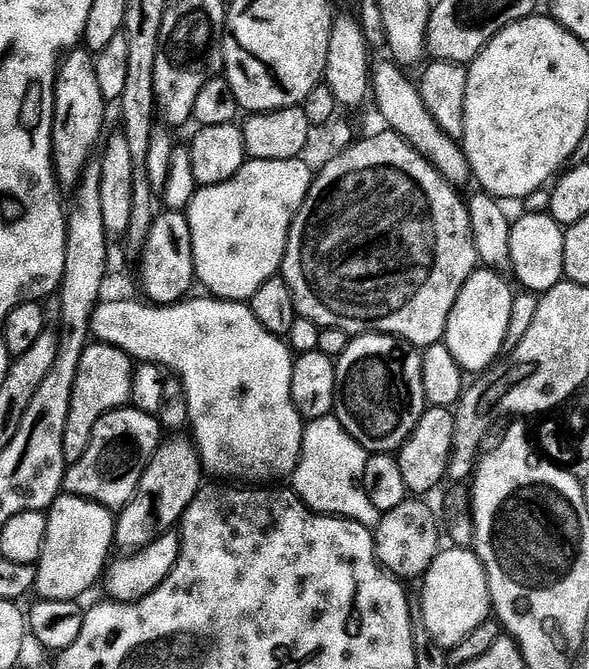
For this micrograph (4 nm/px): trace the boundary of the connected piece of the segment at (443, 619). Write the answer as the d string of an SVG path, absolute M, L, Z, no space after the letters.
M445 547L424 573L423 584L418 603L422 606L426 630L430 630L430 638L439 648L458 646L466 634L478 630L493 615L486 570L475 551L467 547Z

